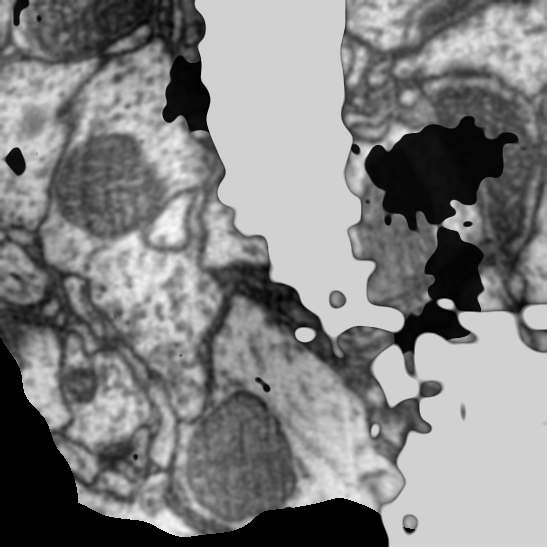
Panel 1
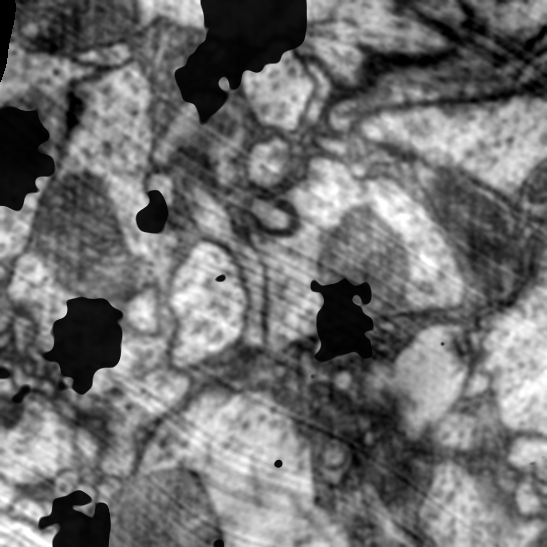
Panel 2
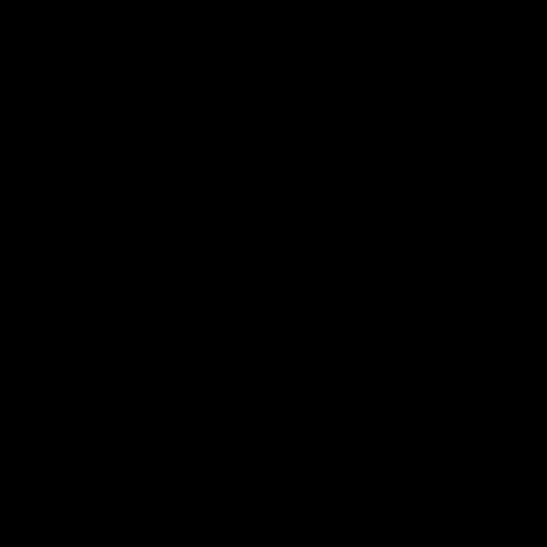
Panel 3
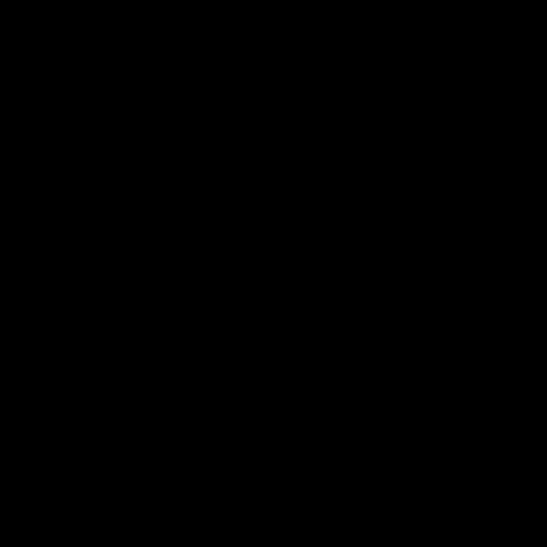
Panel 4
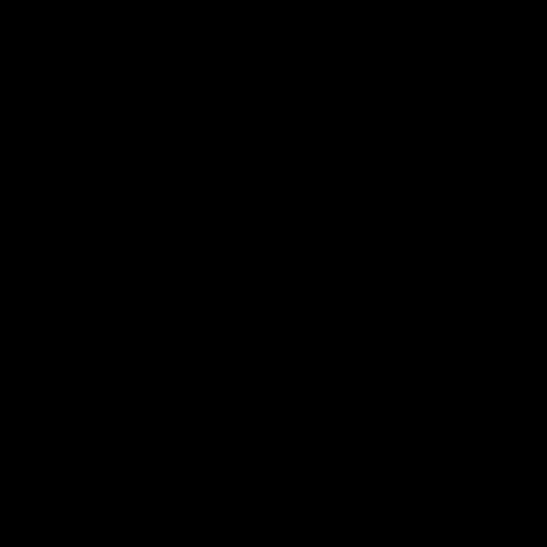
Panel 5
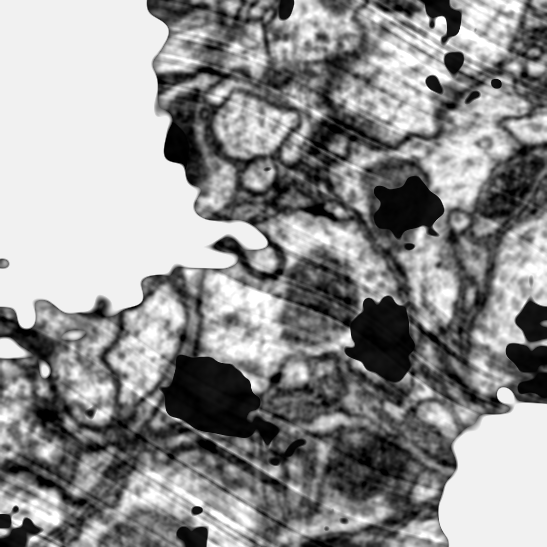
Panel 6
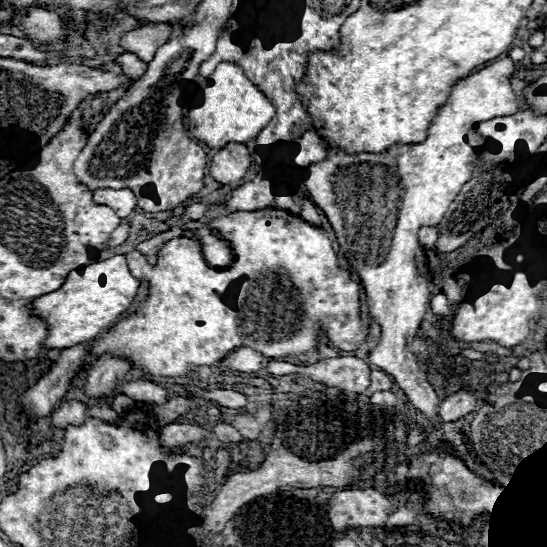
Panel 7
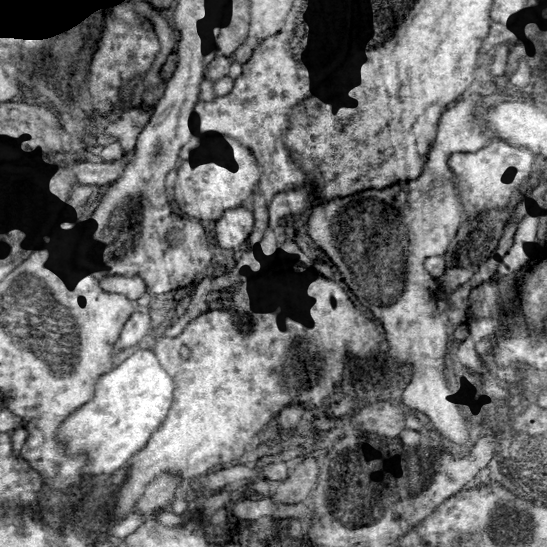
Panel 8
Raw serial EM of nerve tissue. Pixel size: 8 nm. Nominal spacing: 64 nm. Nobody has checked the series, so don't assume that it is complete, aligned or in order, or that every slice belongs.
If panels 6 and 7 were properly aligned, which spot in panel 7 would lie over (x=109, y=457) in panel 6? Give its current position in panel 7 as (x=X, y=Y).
(x=43, y=395)

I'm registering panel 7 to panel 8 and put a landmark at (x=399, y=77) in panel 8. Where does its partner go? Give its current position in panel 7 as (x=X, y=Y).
(x=413, y=40)

